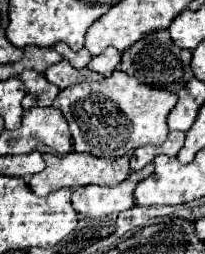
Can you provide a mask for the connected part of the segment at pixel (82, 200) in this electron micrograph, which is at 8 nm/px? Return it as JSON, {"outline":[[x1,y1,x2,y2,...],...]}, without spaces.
{"outline":[[153,165,143,167,141,171,133,171,123,183,117,187,99,187,85,185,73,191,73,209,83,217,105,217,111,213,127,211,135,205,133,189,135,185,153,173]]}

